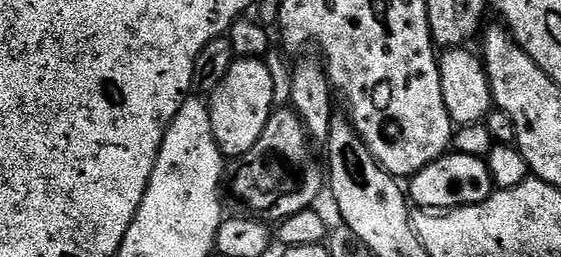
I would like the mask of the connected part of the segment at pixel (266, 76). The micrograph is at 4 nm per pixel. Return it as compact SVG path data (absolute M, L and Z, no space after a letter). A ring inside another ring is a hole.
M242 57L233 60L226 79L210 95L208 110L212 116L214 139L224 152L225 158L239 159L245 157L262 139L262 131L266 131L266 123L272 118L274 106L277 104L278 91L273 86L267 63L259 57Z

